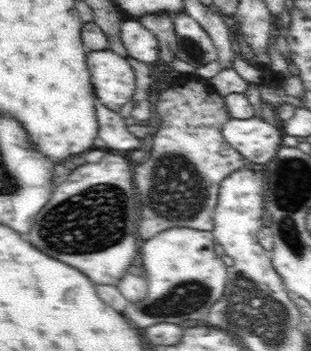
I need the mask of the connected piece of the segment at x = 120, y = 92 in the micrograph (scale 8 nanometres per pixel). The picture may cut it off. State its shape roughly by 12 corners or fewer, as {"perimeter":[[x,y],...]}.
{"perimeter":[[110,50],[88,53],[97,99],[112,111],[132,100],[130,59]]}

